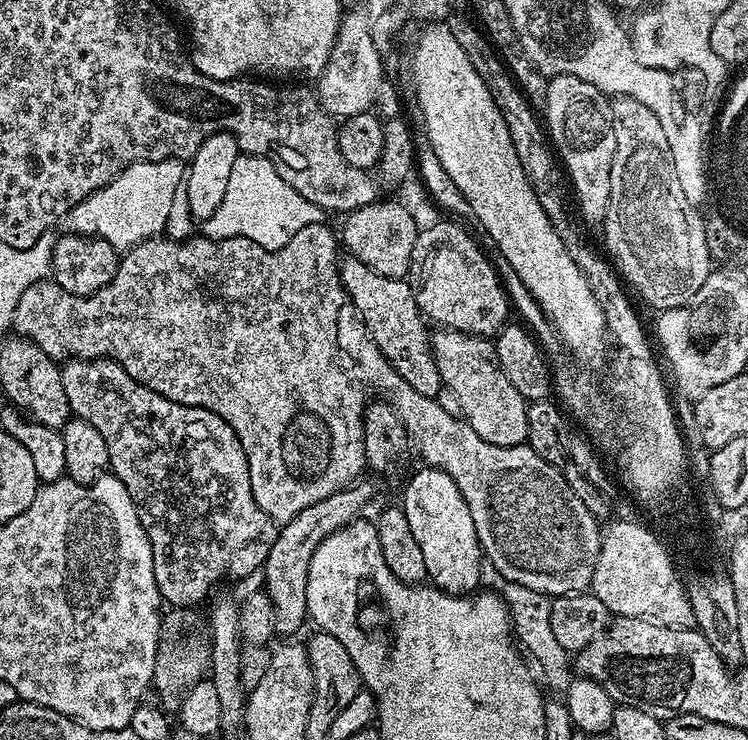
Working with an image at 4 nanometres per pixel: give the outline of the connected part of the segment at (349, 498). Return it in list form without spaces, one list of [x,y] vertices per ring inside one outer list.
[[[365,478],[357,479],[347,488],[330,494],[330,498],[322,498],[322,502],[314,502],[314,506],[306,506],[290,522],[286,522],[277,531],[274,546],[270,546],[270,554],[264,563],[264,587],[270,602],[274,606],[274,622],[277,633],[288,638],[309,619],[306,606],[306,578],[310,574],[310,558],[314,558],[314,550],[331,532],[352,523],[361,515],[360,512],[372,500],[376,488]]]

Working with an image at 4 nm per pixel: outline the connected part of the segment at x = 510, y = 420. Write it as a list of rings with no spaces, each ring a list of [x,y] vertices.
[[[436,330],[431,333],[432,354],[438,366],[441,385],[452,391],[460,403],[458,412],[486,442],[494,446],[518,446],[528,438],[528,404],[514,390],[510,378],[502,374],[495,343],[482,336],[465,336],[463,332]]]

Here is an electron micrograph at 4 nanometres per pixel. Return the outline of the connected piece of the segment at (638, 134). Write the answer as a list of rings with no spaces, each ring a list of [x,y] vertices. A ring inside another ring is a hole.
[[[629,96],[615,97],[610,111],[616,153],[610,166],[610,174],[614,174],[614,192],[610,192],[610,202],[602,221],[607,255],[623,283],[655,310],[689,304],[700,295],[700,288],[714,270],[714,261],[704,232],[700,232],[700,220],[696,220],[696,216],[692,216],[692,208],[684,204],[684,191],[680,192],[682,182],[678,182],[678,170],[670,154],[670,142],[666,142],[666,134],[662,131],[662,122],[658,122],[650,106],[642,106],[638,98]]]

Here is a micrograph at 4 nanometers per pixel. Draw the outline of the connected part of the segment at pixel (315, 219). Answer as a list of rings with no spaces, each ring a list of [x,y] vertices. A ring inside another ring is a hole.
[[[240,155],[234,162],[234,170],[230,170],[230,182],[226,186],[222,206],[214,210],[210,219],[203,221],[203,235],[212,240],[235,236],[250,238],[250,242],[258,242],[258,246],[273,252],[286,246],[286,242],[290,242],[290,238],[294,238],[302,226],[318,224],[325,219],[324,209],[302,198],[298,190],[288,188],[284,192],[275,192],[275,188],[284,187],[282,174],[271,160],[265,156]]]

